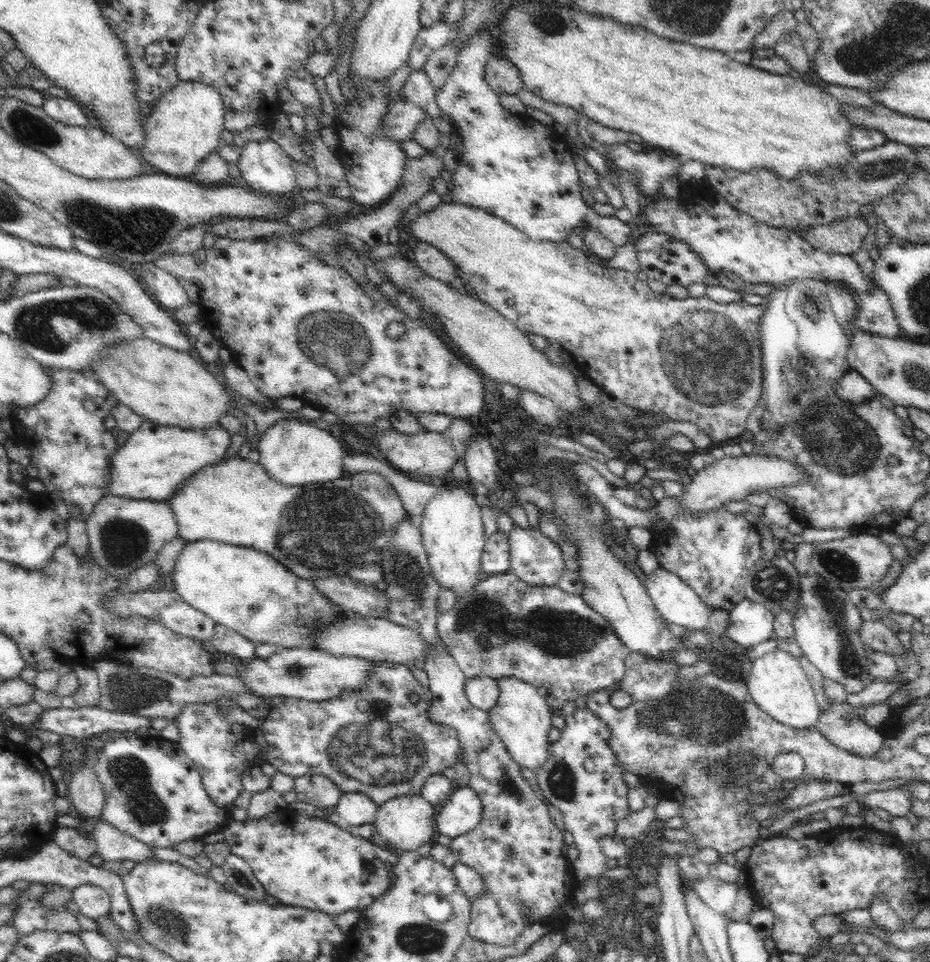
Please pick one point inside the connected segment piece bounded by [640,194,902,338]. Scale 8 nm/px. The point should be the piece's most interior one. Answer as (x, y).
(727, 239)

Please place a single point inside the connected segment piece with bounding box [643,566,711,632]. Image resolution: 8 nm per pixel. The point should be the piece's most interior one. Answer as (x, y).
(677, 603)

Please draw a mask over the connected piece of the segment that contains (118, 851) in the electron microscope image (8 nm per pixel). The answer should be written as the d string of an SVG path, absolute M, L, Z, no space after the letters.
M104 819L91 833L97 844L96 854L103 860L130 859L140 864L157 859L152 847L117 831L116 827L106 823Z

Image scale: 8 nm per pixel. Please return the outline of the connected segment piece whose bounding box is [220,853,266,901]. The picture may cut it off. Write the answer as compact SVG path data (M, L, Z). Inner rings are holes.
M230 853L220 865L227 876L228 884L232 886L232 891L250 900L264 900L266 891L254 876L252 867L243 858Z

